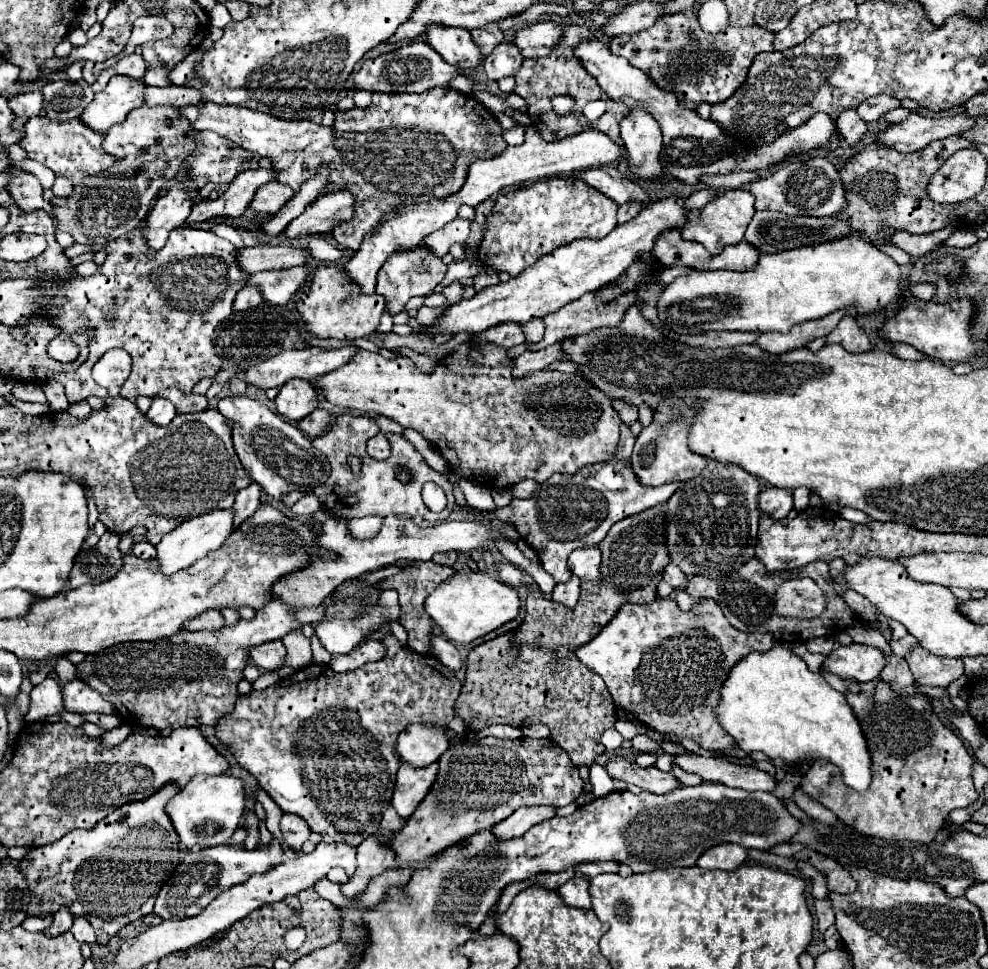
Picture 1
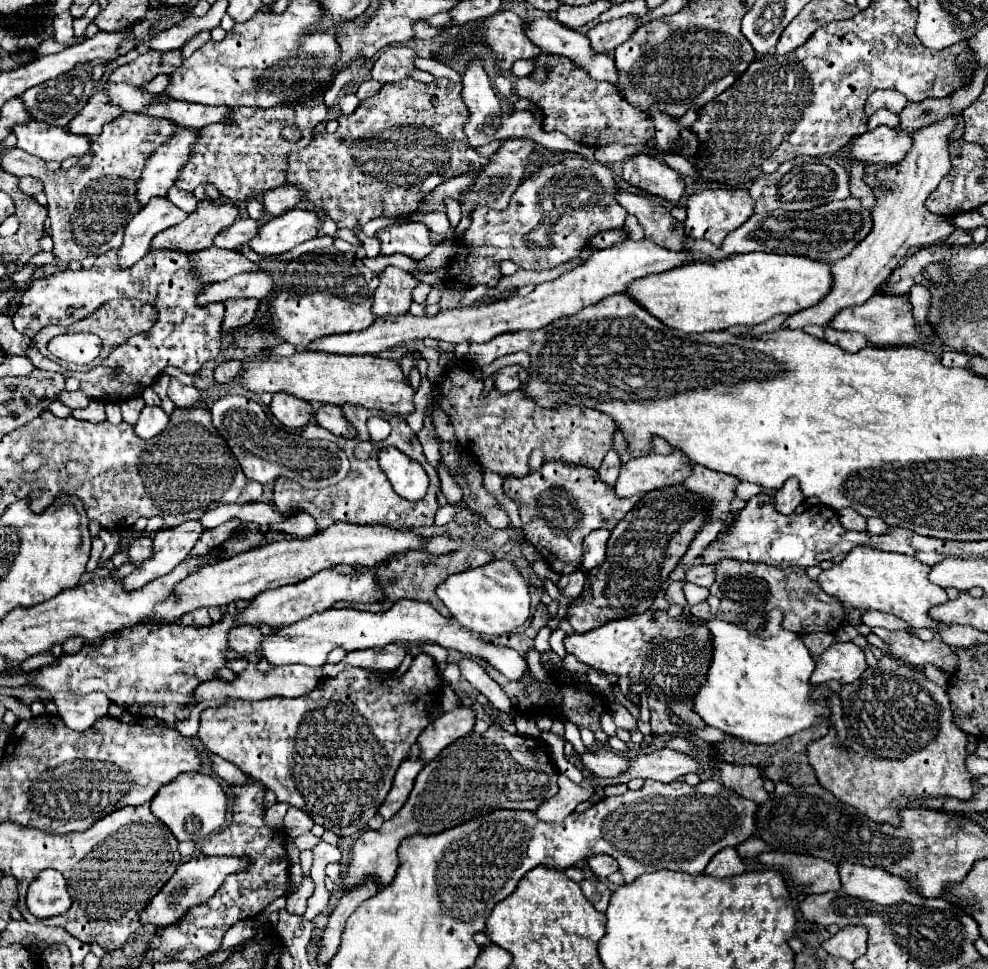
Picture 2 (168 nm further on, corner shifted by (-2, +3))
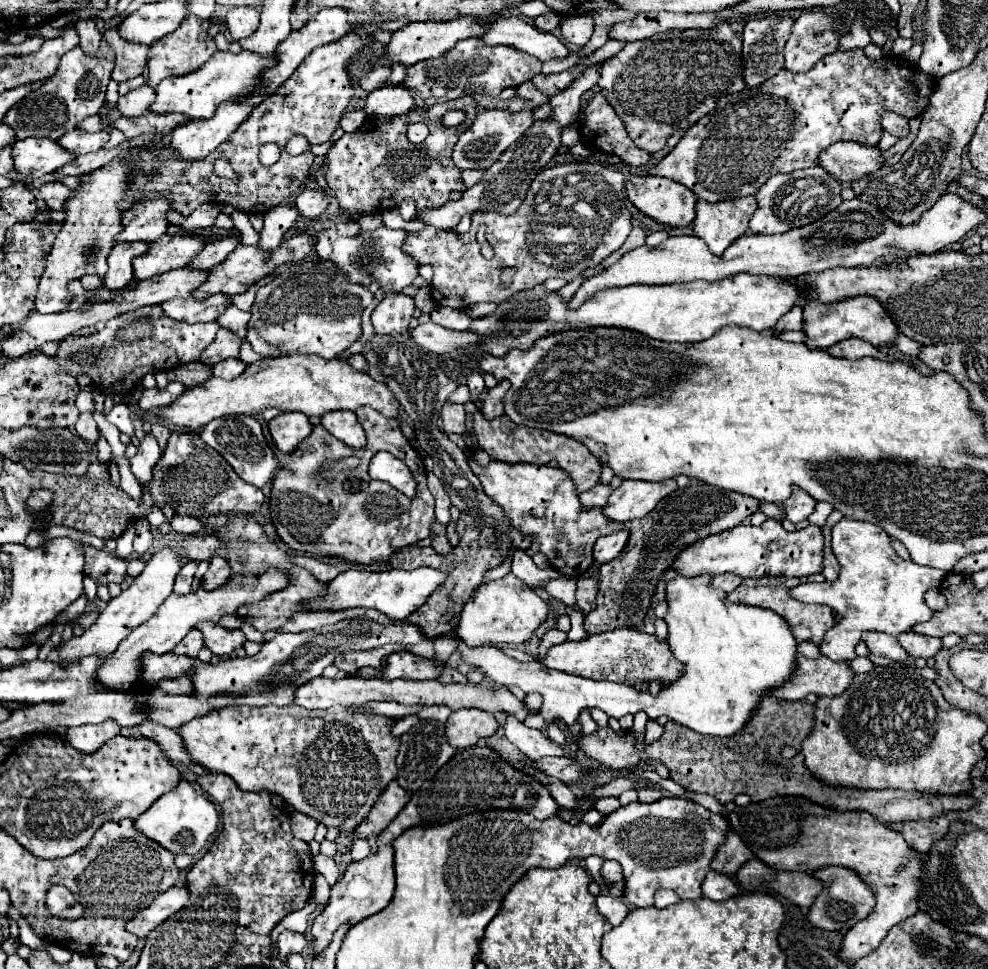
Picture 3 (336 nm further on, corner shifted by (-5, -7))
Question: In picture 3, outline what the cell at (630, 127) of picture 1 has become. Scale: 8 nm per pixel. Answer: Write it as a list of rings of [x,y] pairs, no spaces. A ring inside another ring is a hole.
[[[652,174],[632,176],[626,182],[626,194],[640,212],[662,224],[688,226],[694,220],[696,196],[668,178]]]

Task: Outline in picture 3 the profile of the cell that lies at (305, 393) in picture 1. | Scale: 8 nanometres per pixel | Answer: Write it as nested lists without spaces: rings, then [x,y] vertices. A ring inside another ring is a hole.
[[[282,412],[268,422],[274,444],[282,452],[292,452],[310,432],[310,418],[298,412]]]

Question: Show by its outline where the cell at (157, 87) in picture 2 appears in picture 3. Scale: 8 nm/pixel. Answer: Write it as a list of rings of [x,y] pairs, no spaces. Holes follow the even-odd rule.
[[[144,84],[136,90],[130,90],[126,96],[118,98],[118,108],[124,116],[142,116],[144,112],[150,112],[150,104],[156,100],[156,92]]]

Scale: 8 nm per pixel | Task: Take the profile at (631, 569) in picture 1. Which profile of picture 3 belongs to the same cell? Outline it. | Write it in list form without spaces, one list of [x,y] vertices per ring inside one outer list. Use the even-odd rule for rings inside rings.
[[[690,484],[660,500],[648,516],[632,520],[624,552],[610,564],[602,564],[598,570],[598,606],[584,620],[588,636],[642,624],[650,610],[656,584],[672,568],[672,560],[676,560],[684,546],[742,524],[744,518],[758,510],[758,504],[756,498],[744,494],[724,492],[708,484]]]

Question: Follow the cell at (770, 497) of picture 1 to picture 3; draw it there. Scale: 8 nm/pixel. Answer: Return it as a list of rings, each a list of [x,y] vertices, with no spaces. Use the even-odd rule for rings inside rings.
[[[792,486],[792,496],[784,502],[784,514],[792,524],[806,520],[816,506],[816,500],[800,486]]]

